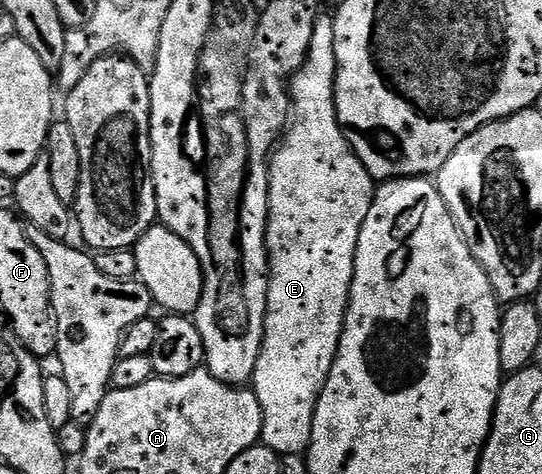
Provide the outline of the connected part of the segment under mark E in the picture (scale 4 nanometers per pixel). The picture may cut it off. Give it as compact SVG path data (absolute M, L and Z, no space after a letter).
M317 16L314 23L314 35L310 39L308 58L304 60L297 73L292 75L290 82L290 124L279 142L278 148L270 158L270 195L268 196L268 314L264 320L264 342L258 355L258 367L254 367L254 375L250 388L256 394L258 403L262 403L262 435L260 441L266 447L279 453L281 458L298 457L307 454L312 438L312 424L318 407L318 399L326 387L326 379L334 367L334 359L338 355L340 337L344 333L344 316L348 310L348 297L352 293L352 280L356 274L356 248L358 235L362 231L362 223L366 223L366 215L370 215L372 200L377 191L371 175L362 167L362 159L350 147L336 114L336 60L334 59L334 23L332 17Z

